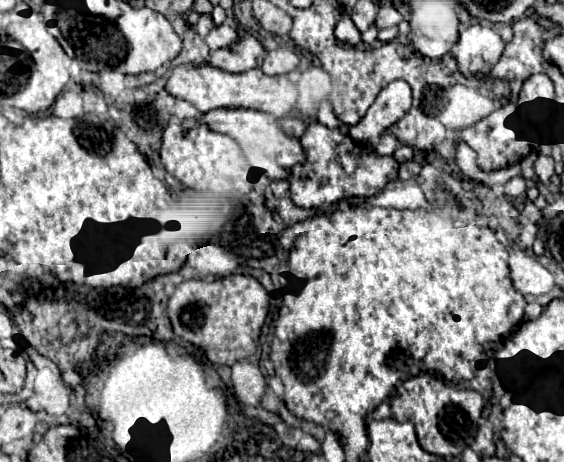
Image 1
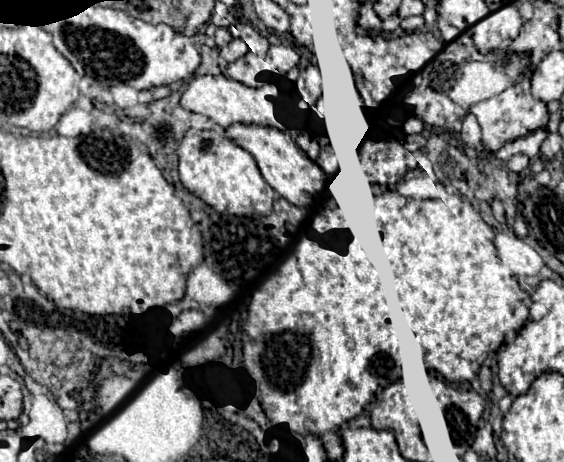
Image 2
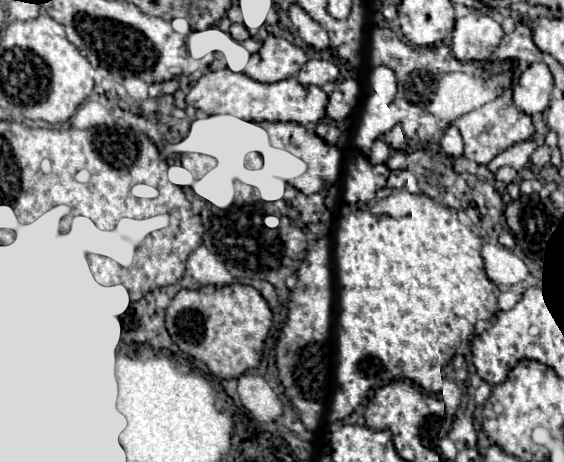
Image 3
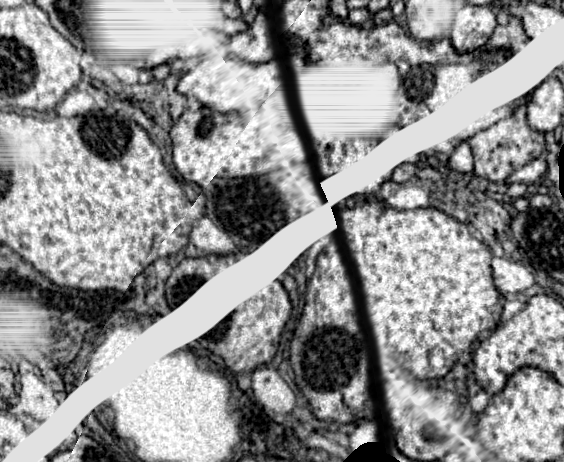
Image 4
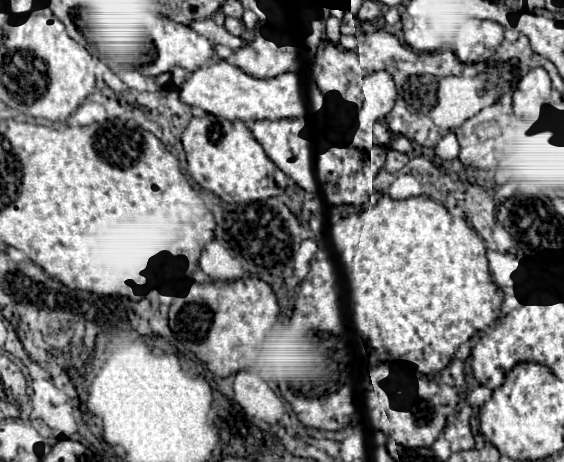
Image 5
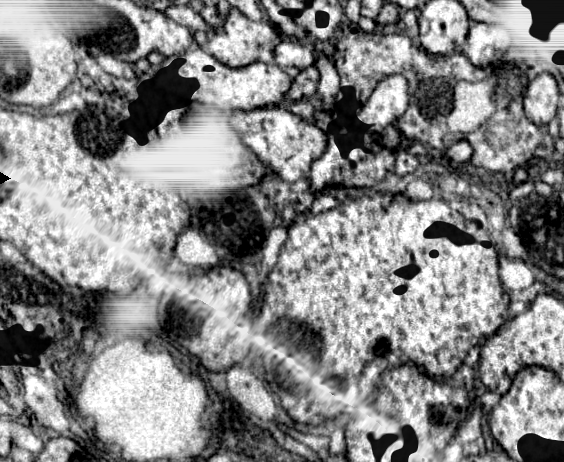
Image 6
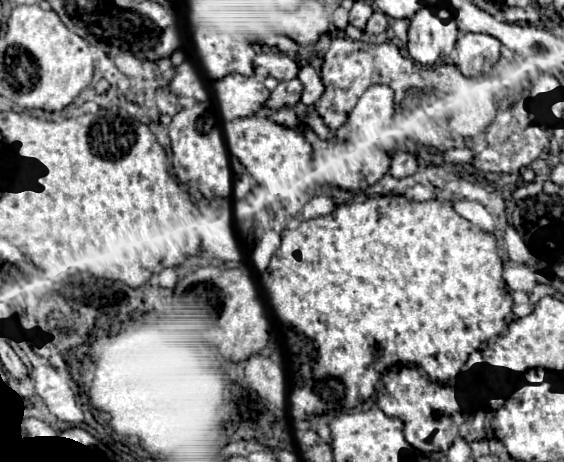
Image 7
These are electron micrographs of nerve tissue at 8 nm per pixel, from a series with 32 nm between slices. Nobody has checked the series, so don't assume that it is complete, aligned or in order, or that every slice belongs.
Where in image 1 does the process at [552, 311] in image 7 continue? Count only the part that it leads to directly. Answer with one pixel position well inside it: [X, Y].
[563, 340]

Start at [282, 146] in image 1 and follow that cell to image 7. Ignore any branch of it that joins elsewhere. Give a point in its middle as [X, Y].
[273, 156]

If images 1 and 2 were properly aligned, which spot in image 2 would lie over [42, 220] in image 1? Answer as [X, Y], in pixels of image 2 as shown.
[55, 241]

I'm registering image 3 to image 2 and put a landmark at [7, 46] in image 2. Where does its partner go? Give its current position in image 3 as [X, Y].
[20, 38]

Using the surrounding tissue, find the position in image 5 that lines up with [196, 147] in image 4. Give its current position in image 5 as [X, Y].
[210, 154]

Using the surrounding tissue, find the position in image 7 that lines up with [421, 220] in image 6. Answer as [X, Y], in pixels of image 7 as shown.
[419, 224]

